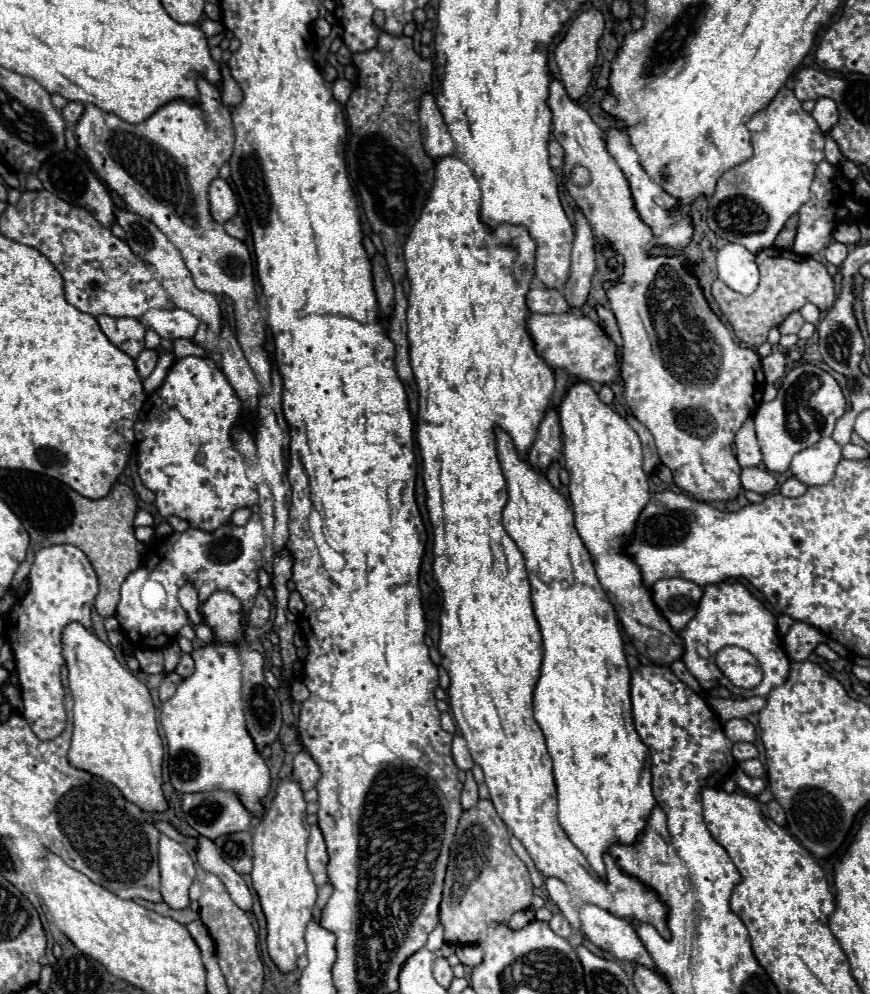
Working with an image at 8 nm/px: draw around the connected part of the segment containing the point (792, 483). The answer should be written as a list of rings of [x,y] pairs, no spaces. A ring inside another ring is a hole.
[[[790,477],[790,479],[786,479],[786,481],[782,483],[780,493],[782,493],[784,497],[800,497],[800,495],[806,493],[806,485],[800,483],[796,477]]]

